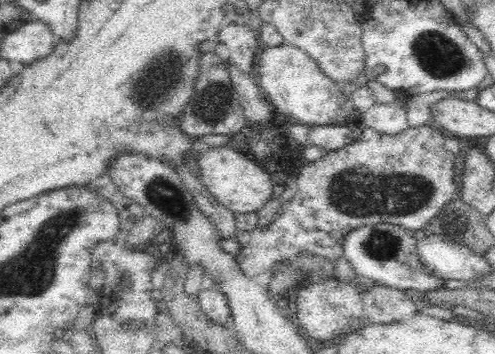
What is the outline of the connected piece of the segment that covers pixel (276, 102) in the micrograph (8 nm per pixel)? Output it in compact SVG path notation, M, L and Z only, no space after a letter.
M287 43L267 46L261 53L256 69L259 73L258 86L271 99L271 105L277 113L289 114L295 122L310 127L350 121L351 118L347 118L348 112L341 109L347 101L345 94L341 92L341 86L327 78L319 70L317 62L299 47Z

